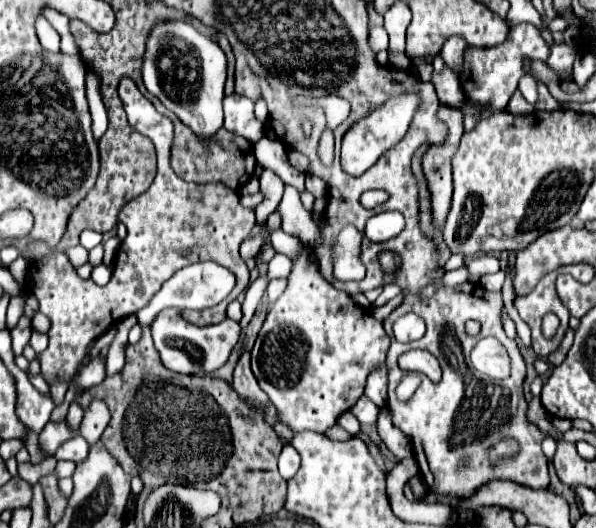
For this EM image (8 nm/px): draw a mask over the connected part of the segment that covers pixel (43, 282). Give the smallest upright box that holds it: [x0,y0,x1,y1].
[30,77,254,385]

